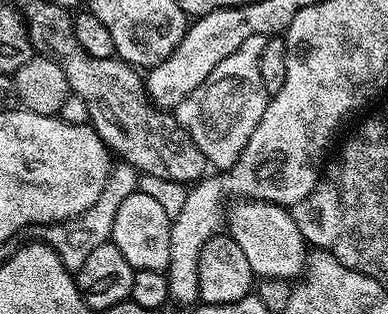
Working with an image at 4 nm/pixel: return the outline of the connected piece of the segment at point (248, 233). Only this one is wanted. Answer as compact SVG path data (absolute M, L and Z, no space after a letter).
M244 198L238 203L241 204L233 208L231 205L226 232L234 242L238 242L242 254L246 254L246 262L250 262L252 273L266 280L295 281L304 271L309 249L291 211L283 204L268 204L264 200Z

